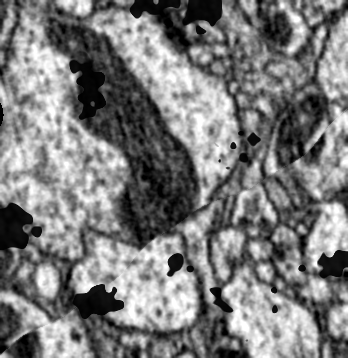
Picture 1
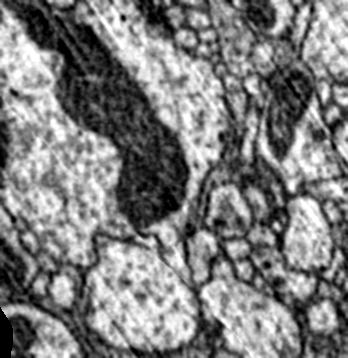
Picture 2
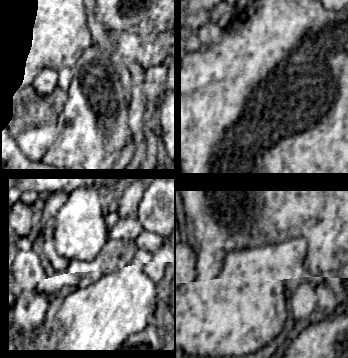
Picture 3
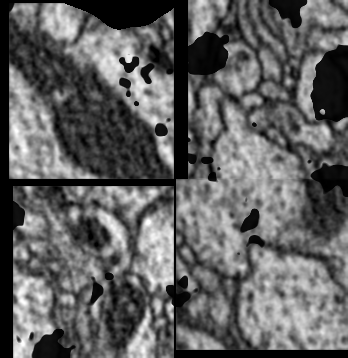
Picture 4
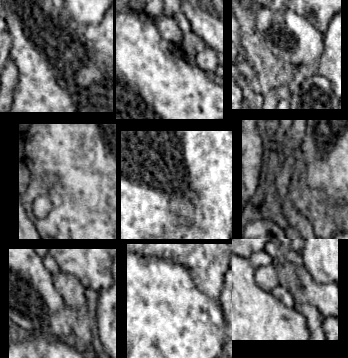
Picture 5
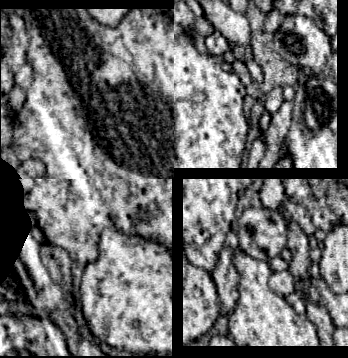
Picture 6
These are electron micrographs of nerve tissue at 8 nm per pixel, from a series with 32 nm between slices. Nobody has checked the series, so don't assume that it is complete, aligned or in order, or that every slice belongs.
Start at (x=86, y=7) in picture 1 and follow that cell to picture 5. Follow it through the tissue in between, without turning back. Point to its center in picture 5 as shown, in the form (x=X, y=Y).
(x=87, y=0)

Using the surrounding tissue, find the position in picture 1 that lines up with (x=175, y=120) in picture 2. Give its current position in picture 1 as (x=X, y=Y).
(x=186, y=134)

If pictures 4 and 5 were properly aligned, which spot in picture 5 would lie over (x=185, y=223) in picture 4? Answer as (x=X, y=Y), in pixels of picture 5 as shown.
(x=58, y=229)

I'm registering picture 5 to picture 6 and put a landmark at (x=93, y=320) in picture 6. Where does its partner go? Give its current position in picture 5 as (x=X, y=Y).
(x=110, y=344)

